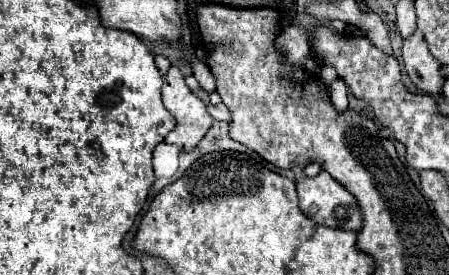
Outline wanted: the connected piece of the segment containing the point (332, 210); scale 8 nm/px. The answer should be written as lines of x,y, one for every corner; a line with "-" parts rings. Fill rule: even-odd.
327,171
297,181
297,195
301,211
319,225
347,231
363,227
357,201

